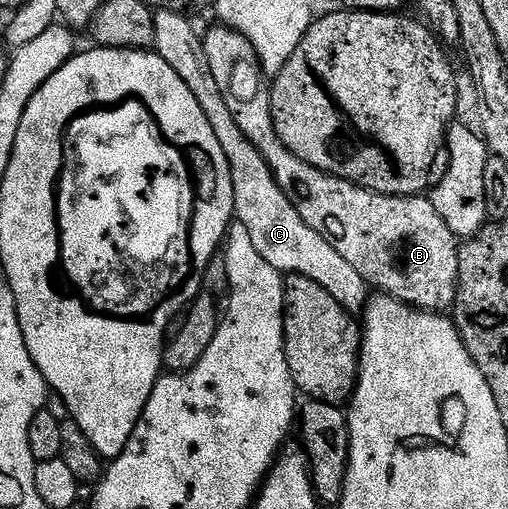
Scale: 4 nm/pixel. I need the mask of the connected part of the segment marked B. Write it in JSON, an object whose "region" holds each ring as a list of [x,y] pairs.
{"region":[[[216,24],[209,34],[203,35],[206,48],[206,60],[210,60],[210,72],[214,72],[214,80],[218,80],[218,88],[222,88],[222,96],[226,106],[234,116],[238,128],[258,148],[258,152],[266,160],[278,188],[294,204],[298,216],[314,232],[318,232],[349,264],[364,277],[373,291],[386,294],[389,298],[397,298],[399,302],[418,310],[427,312],[444,312],[456,301],[456,284],[460,277],[460,246],[456,235],[446,228],[446,220],[438,216],[434,204],[427,197],[391,198],[388,194],[376,194],[373,190],[365,190],[333,174],[321,174],[318,168],[298,160],[282,144],[272,119],[272,91],[269,79],[260,64],[260,57],[254,52],[254,46],[237,30],[229,26]]]}

